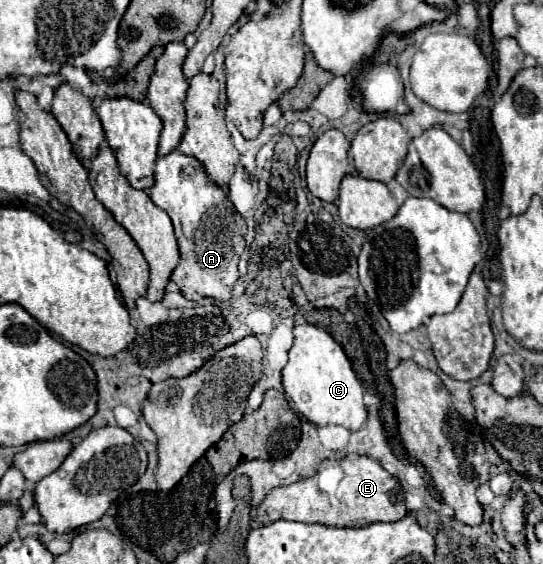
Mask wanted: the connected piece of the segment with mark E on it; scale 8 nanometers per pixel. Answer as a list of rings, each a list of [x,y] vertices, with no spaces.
[[[370,456],[324,460],[312,478],[274,488],[258,506],[256,522],[266,526],[276,520],[320,522],[326,526],[366,526],[372,522],[396,522],[406,516],[404,490],[382,464]]]

